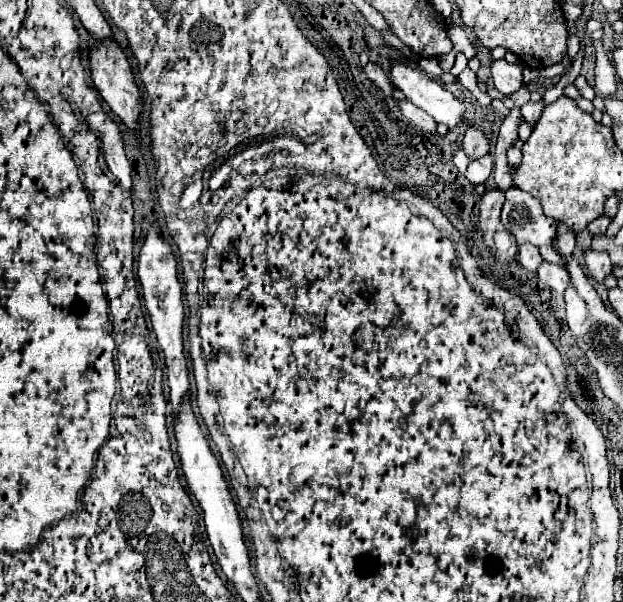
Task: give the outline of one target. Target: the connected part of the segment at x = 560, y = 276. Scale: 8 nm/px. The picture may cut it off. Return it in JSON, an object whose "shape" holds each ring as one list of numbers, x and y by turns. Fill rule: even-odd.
{"shape":[[544,262,540,268,538,268,538,278,546,284,546,286,550,286,554,292,558,292,558,294,564,294,566,292,566,288,568,288,568,284,570,284,570,274,564,270,564,268,560,268,560,266,556,266,556,264,550,264,550,262]]}

